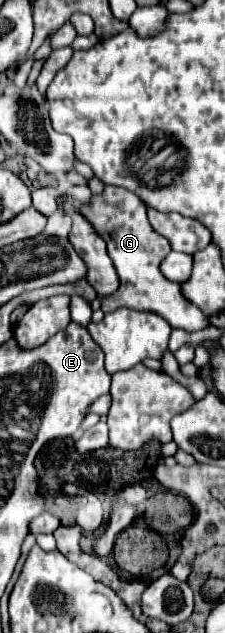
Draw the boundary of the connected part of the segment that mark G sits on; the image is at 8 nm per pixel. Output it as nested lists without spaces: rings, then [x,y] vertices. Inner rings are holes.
[[[107,185],[101,195],[93,195],[91,205],[81,205],[87,221],[99,231],[107,243],[109,257],[119,275],[119,291],[101,297],[101,311],[111,313],[117,307],[131,307],[139,311],[153,311],[169,321],[171,327],[181,327],[185,331],[199,331],[209,325],[209,319],[181,297],[181,285],[165,279],[159,271],[159,263],[171,253],[171,243],[153,231],[147,221],[147,205],[129,189]]]

